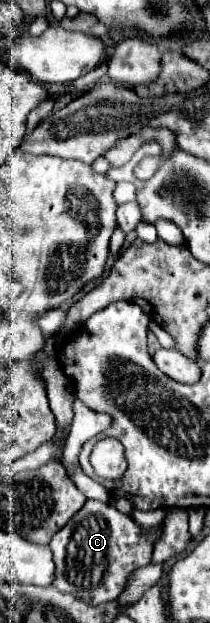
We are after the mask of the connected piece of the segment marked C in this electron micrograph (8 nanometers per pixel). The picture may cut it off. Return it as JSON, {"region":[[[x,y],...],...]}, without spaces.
{"region":[[[86,500],[74,518],[70,518],[70,522],[58,530],[50,542],[56,564],[52,586],[92,606],[116,600],[126,584],[128,574],[140,566],[150,564],[152,544],[160,532],[150,538],[146,538],[142,532],[144,530],[136,526],[128,514],[118,512],[112,504]]]}

